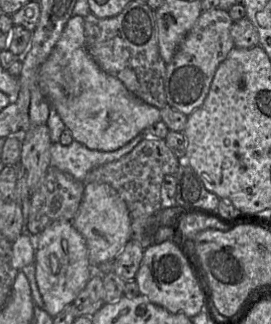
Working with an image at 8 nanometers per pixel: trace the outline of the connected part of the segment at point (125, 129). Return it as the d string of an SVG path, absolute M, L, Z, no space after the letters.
M72 16L39 71L41 91L58 112L73 139L91 150L115 151L161 120L160 109L134 94L103 71L86 48L84 17Z

